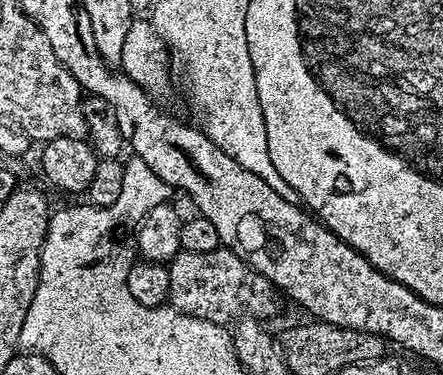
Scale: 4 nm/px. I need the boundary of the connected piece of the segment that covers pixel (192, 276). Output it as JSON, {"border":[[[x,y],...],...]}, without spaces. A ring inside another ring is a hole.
{"border":[[[227,248],[214,252],[181,250],[167,263],[167,267],[170,278],[168,302],[173,310],[186,316],[228,324],[241,316],[265,320],[276,310],[276,287],[253,266],[244,265],[244,261]]]}

